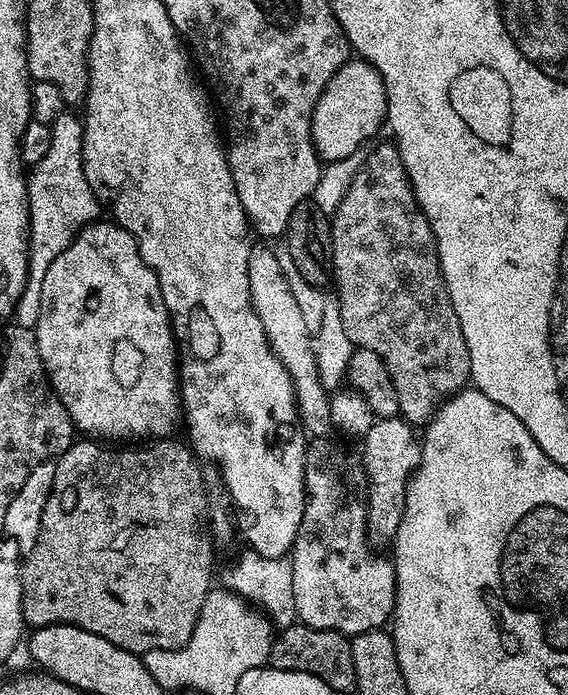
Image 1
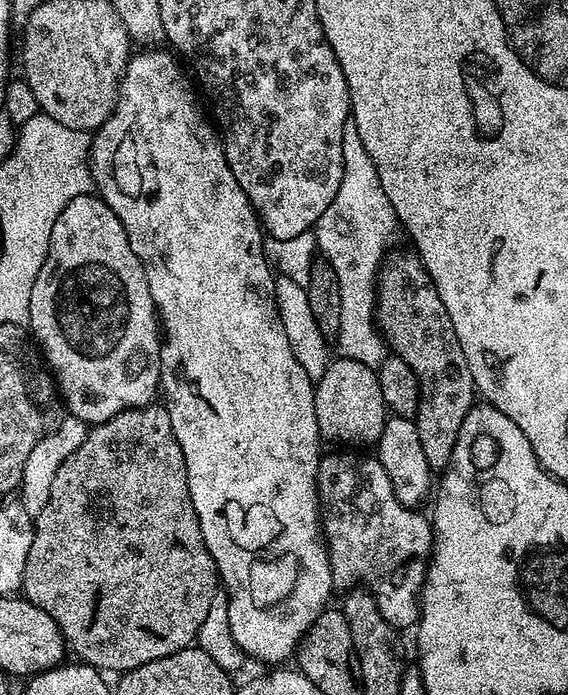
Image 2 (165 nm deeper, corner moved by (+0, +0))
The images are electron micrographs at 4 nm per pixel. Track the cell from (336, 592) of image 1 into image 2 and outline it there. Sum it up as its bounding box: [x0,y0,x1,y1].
[318,450,434,630]

